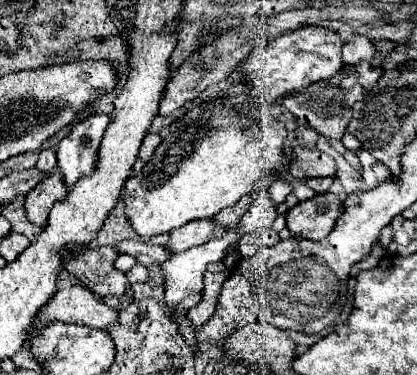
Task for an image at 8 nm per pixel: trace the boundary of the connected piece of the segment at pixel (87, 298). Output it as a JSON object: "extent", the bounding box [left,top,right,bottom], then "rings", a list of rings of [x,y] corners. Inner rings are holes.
{"extent":[28,284,116,342],"rings":[[[74,284],[72,288],[58,290],[34,316],[34,328],[28,332],[28,342],[34,340],[46,324],[52,322],[76,322],[94,328],[108,330],[116,320],[116,310],[108,308],[90,290]]]}

